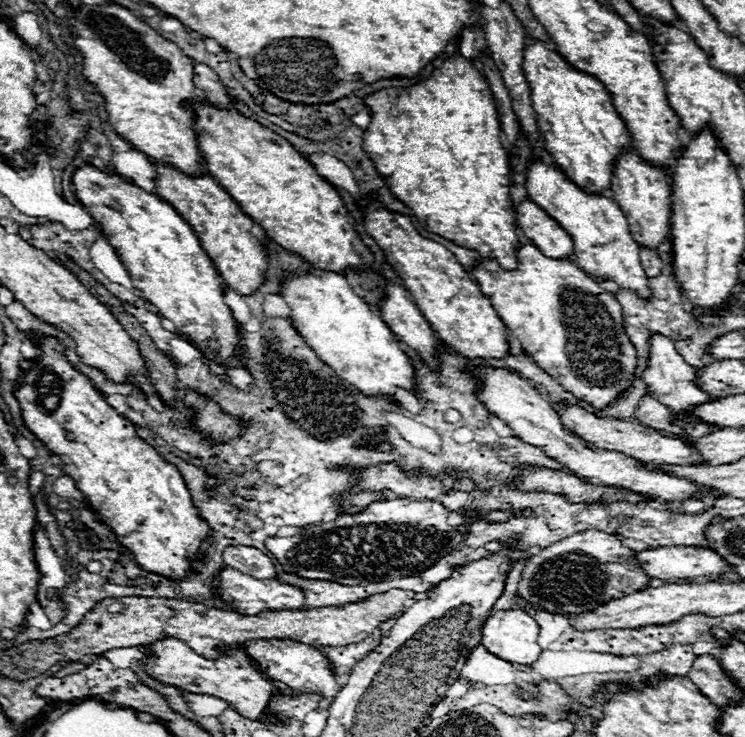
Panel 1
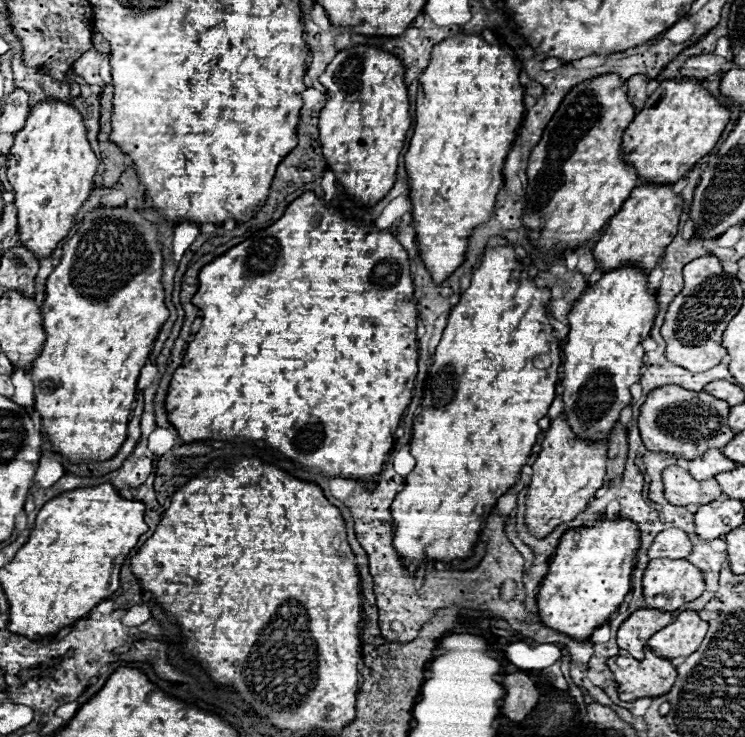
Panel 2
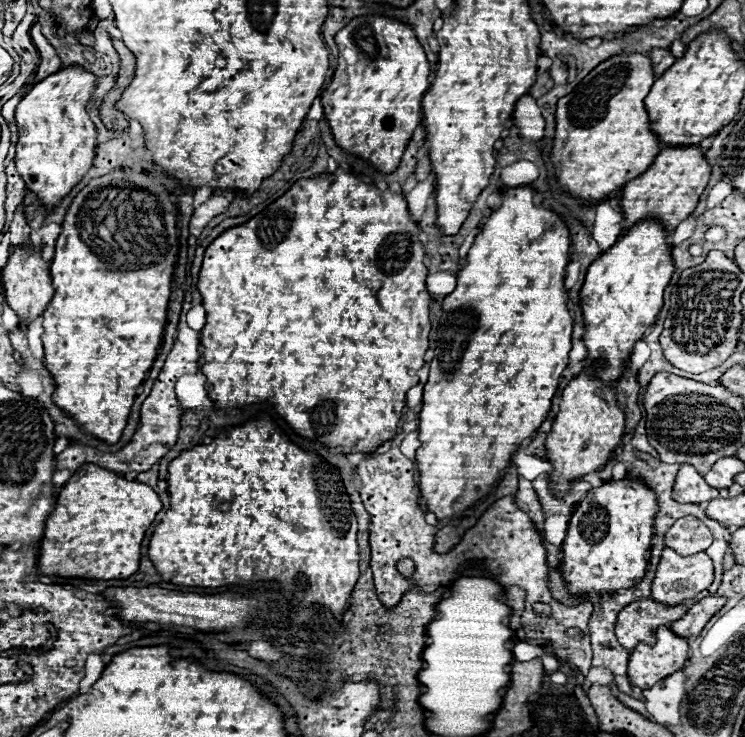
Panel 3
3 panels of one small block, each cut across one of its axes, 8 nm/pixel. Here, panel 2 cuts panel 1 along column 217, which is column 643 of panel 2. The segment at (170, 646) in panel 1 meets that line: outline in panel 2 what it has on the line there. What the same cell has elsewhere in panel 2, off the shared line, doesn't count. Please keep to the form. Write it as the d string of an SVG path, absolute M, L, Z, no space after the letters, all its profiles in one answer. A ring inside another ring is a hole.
M646 646L646 658L636 660L630 654L616 656L612 672L620 684L618 692L624 702L632 702L644 696L656 698L666 694L676 682L676 666L672 660L656 656L650 646Z

